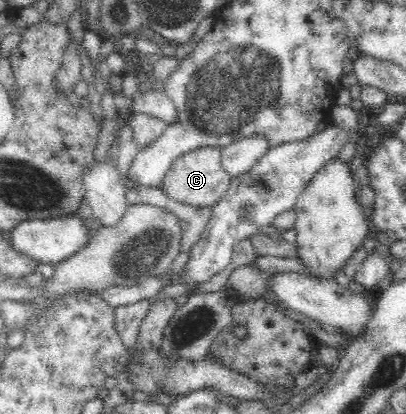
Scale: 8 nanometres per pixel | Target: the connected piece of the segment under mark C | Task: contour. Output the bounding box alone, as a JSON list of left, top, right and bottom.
[161,148,231,207]

